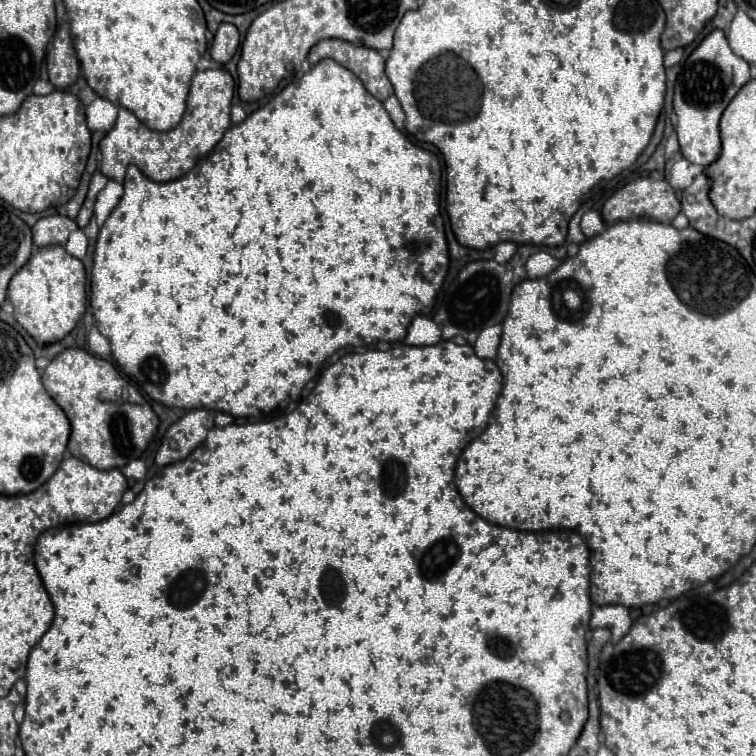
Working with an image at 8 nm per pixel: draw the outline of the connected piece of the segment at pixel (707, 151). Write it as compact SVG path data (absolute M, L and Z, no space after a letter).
M718 29L712 31L684 61L684 67L678 75L674 89L673 108L678 115L676 133L680 141L680 153L690 163L710 167L720 157L722 151L722 141L718 131L720 117L746 81L750 81L748 63L732 53L726 35Z

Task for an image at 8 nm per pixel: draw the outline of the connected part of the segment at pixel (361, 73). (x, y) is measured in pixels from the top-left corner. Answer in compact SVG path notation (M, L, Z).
M324 39L310 49L308 61L310 65L316 65L326 57L350 69L378 101L386 101L394 93L392 83L384 73L384 59L376 49L354 45L342 39Z

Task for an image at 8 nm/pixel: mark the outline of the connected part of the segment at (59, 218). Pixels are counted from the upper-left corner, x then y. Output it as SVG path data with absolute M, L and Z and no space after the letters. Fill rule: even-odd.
M48 215L42 217L34 227L34 243L38 247L50 247L50 245L66 245L68 235L76 231L76 221L64 217L64 215Z

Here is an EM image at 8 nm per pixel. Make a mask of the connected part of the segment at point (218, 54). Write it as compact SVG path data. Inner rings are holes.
M222 23L214 35L214 43L212 43L212 49L210 49L210 55L216 63L228 63L234 53L238 51L238 45L240 45L240 33L234 25L230 23Z

